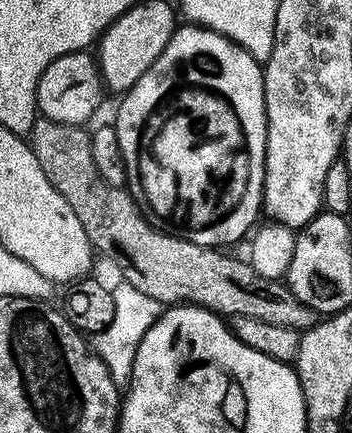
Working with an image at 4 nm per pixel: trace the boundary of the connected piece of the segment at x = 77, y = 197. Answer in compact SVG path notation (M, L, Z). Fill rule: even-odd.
M40 116L31 128L29 144L37 163L41 163L41 171L45 171L45 179L53 183L61 199L65 199L65 203L73 207L73 215L81 219L81 227L85 227L85 235L89 235L92 250L96 254L104 253L107 257L115 253L116 259L119 260L119 269L123 272L122 280L137 287L137 291L144 295L149 295L149 299L157 299L160 306L170 307L180 303L199 305L228 318L262 319L264 323L278 323L281 327L293 327L300 331L310 329L316 324L316 314L309 307L305 307L305 303L301 303L301 299L297 299L297 295L293 295L293 291L287 288L282 280L265 279L257 275L257 271L253 271L253 267L244 258L242 261L239 257L230 257L227 254L230 252L186 241L184 237L177 237L174 233L152 224L126 188L118 189L101 179L93 163L91 134L84 126L57 123L53 119Z

